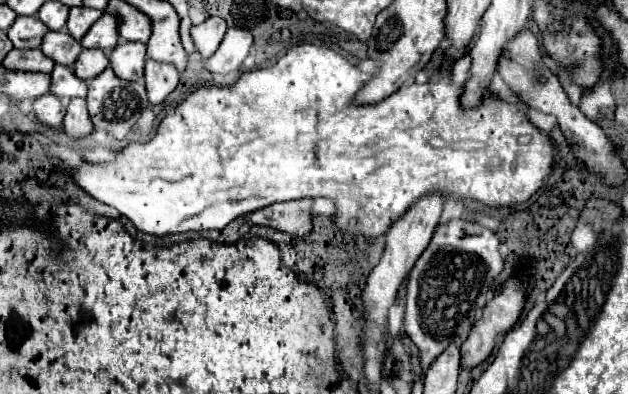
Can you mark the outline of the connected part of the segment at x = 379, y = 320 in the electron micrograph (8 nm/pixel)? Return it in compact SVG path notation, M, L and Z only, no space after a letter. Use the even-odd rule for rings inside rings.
M441 194L423 196L421 202L417 200L417 204L401 220L397 220L389 228L389 232L385 236L385 252L381 256L381 262L371 270L371 274L367 278L367 284L363 288L363 294L361 294L361 298L363 298L363 320L365 320L365 328L363 328L363 334L359 338L361 352L365 352L367 344L371 344L371 342L377 344L379 348L385 344L385 340L387 340L387 314L389 314L389 308L395 304L395 296L397 296L399 286L403 284L403 280L411 272L411 268L417 262L417 258L423 254L425 246L429 244L429 240L431 240L431 236L435 232L435 226L439 222L443 204L445 204L445 198ZM367 322L373 322L375 328L369 330Z

